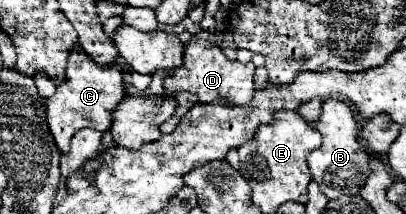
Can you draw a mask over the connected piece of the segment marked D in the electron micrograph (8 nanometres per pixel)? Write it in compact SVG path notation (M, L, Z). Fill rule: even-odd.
M189 41L185 45L185 57L183 65L173 69L169 77L165 77L163 83L163 97L175 97L181 91L189 91L197 95L197 103L223 103L223 105L247 105L253 99L253 63L241 63L241 61L229 61L219 47L215 47L211 41Z

